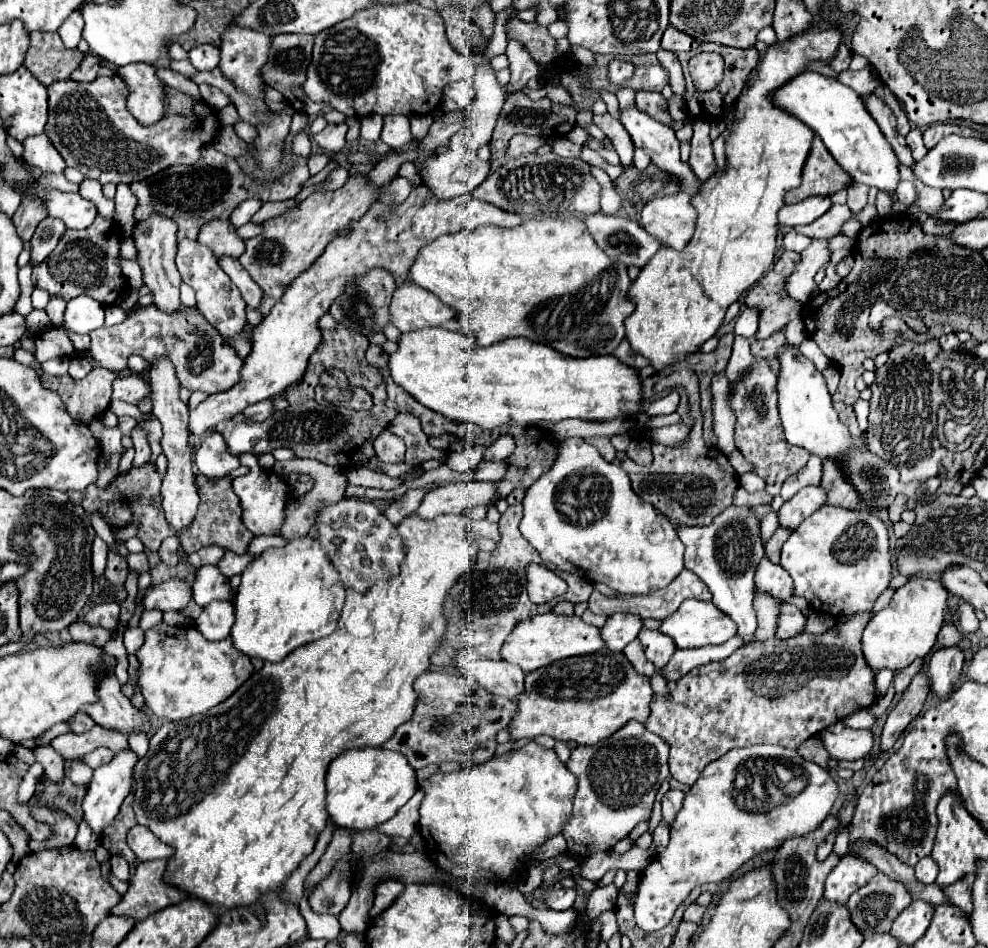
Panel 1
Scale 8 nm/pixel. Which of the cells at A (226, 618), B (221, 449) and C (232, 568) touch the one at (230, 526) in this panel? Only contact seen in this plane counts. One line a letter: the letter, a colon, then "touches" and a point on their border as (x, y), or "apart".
A: apart
B: touches (211, 478)
C: touches (234, 552)

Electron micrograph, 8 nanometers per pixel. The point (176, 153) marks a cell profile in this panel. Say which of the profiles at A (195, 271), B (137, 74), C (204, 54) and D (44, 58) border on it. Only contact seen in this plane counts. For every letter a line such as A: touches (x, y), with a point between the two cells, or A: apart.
A: apart
B: touches (129, 110)
C: apart
D: touches (58, 81)

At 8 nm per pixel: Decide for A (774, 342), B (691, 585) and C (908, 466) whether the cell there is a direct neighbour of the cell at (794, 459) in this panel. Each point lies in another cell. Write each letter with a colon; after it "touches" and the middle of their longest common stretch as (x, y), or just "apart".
A: touches (763, 357)
B: apart
C: apart

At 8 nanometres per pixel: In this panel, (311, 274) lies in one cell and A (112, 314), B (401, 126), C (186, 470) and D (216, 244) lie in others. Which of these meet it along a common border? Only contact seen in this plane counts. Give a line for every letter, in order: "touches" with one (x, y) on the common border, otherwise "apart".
A: apart
B: apart
C: touches (188, 423)
D: apart

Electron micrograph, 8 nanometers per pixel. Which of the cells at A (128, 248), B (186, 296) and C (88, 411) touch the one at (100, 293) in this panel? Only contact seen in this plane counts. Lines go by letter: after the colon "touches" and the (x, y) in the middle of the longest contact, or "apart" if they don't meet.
A: touches (118, 246)
B: apart
C: apart

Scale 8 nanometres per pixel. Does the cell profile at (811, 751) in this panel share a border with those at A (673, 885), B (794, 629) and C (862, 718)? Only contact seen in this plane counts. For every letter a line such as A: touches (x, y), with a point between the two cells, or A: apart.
A: touches (811, 761)
B: apart
C: apart

